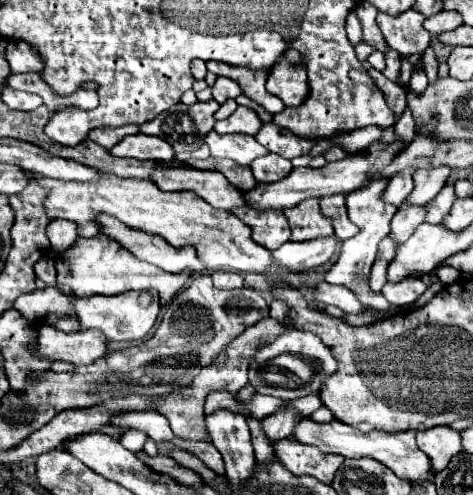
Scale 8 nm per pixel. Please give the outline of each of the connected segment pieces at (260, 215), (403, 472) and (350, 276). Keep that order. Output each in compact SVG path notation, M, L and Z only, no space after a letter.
M249 207L231 209L233 215L251 227L251 239L269 251L275 251L289 241L289 227L283 211L255 211Z
M301 419L291 435L295 441L303 445L315 445L323 453L337 453L343 457L369 457L383 465L387 465L395 475L401 475L401 479L433 479L429 473L429 459L419 451L415 443L415 431L403 431L403 433L385 433L385 431L371 431L361 433L355 431L355 427L347 427L345 423L339 423L333 419L331 423L315 423L313 419Z
M387 179L381 181L373 181L371 185L367 185L361 191L353 191L351 195L347 195L347 211L349 211L349 219L359 227L359 233L347 241L343 241L339 259L335 261L335 265L325 273L325 281L331 285L343 285L349 291L353 291L357 295L357 299L373 309L387 309L387 299L383 299L381 293L373 293L369 287L369 273L371 273L371 265L375 261L377 255L377 243L389 235L389 223L397 211L397 207L391 207L387 203L383 203L381 193L383 187L387 185Z

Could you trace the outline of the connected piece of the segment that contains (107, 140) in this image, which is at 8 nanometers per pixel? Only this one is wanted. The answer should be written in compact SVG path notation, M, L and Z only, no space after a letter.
M123 125L123 127L99 127L99 129L93 129L89 133L89 139L111 149L115 147L115 143L119 143L119 139L123 139L125 135L135 135L139 131L137 125Z

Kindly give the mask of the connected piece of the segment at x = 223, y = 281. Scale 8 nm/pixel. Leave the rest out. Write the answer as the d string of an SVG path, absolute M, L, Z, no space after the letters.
M213 273L213 283L217 289L237 289L243 287L243 277L239 273Z

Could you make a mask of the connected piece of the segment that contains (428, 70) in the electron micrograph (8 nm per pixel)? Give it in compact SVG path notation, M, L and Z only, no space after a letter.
M431 46L424 51L421 60L424 63L424 71L428 81L433 83L433 81L436 81L438 78L438 62Z

